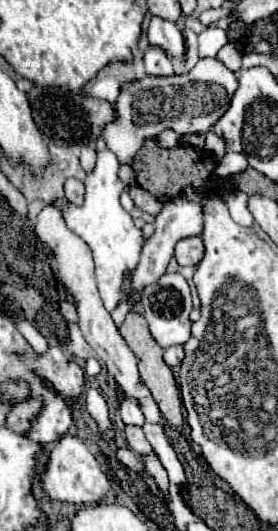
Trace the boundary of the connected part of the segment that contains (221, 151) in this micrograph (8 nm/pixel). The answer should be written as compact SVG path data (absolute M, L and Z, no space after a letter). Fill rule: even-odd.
M207 132L207 136L205 136L205 148L219 160L219 158L223 158L225 156L225 142L215 134L215 132Z

